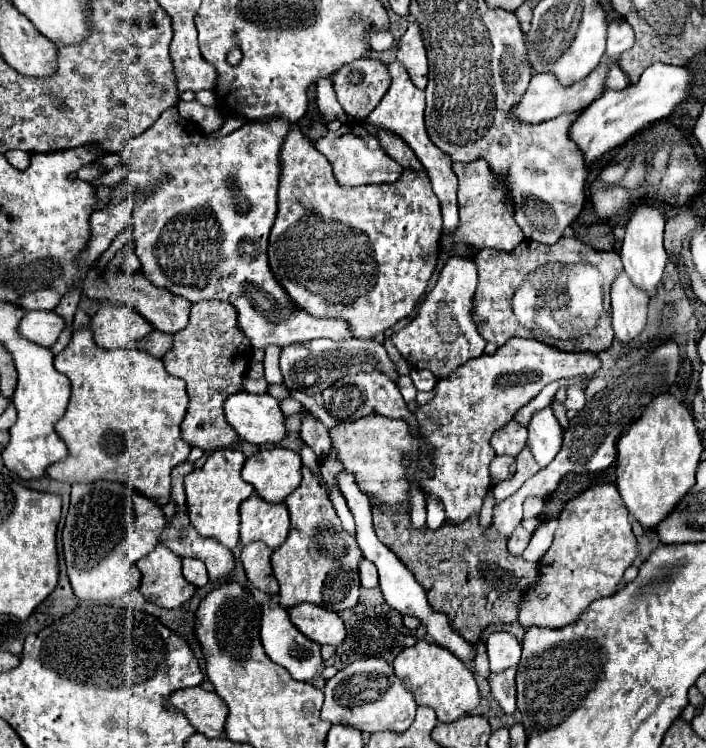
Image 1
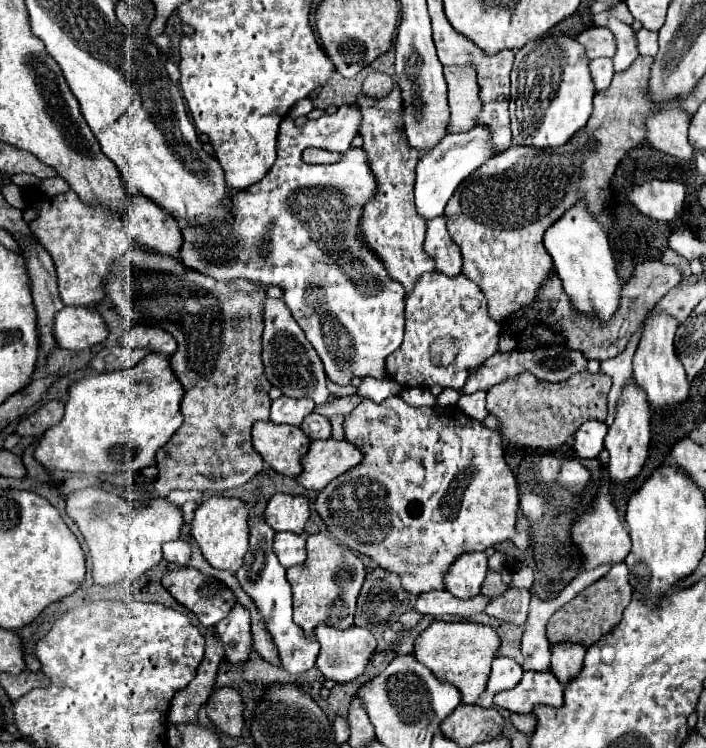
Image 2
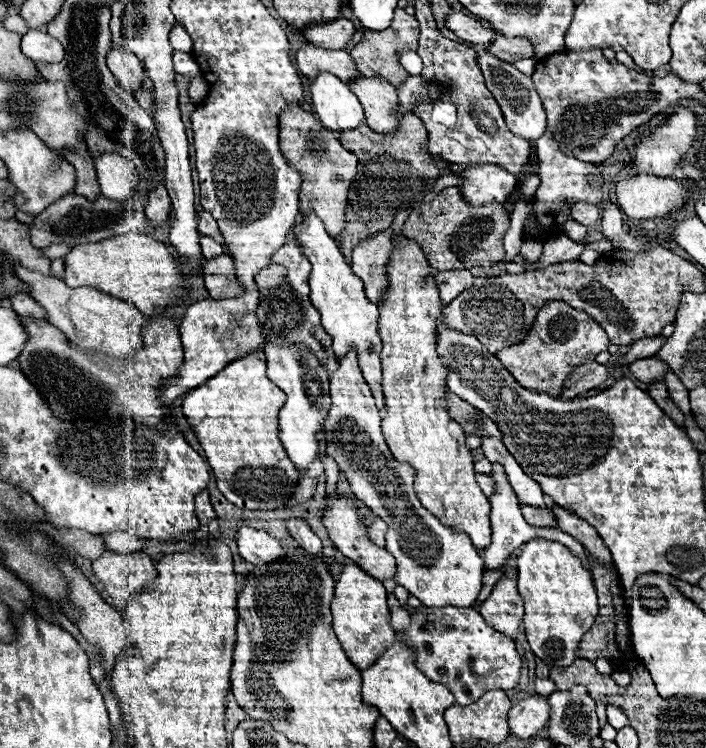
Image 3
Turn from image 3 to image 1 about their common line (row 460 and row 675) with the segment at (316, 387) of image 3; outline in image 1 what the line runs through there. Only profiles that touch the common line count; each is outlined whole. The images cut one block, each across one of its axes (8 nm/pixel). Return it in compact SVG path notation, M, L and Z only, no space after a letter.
M266 600L262 604L260 640L262 640L262 646L264 646L266 654L270 656L270 660L274 660L276 664L284 666L296 680L310 680L318 672L318 668L322 666L320 646L314 644L310 638L302 636L302 632L298 632L294 628L294 624L290 622L290 616L288 616L286 608L272 608L270 600Z

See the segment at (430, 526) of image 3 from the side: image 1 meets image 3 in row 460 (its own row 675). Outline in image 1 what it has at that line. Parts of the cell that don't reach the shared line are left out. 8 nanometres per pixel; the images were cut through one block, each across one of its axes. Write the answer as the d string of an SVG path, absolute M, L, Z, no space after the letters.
M366 658L348 664L334 678L330 678L324 686L324 706L322 720L332 724L352 726L360 732L406 732L416 716L416 700L414 694L402 684L402 680L394 674L390 662L382 658Z

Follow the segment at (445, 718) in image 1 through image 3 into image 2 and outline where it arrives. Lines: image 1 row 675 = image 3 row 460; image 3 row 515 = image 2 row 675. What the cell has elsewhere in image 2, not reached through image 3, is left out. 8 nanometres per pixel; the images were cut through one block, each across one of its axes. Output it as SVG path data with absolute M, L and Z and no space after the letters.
M432 622L414 642L414 658L424 664L440 682L454 684L462 694L462 704L476 704L490 678L490 662L500 646L498 634L490 626L470 622Z

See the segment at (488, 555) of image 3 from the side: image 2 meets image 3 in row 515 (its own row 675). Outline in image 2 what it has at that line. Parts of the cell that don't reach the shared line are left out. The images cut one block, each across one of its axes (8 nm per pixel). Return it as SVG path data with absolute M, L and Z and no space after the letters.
M498 656L492 660L492 674L490 674L486 690L490 694L496 694L502 690L514 688L520 678L522 678L522 666L512 658Z

